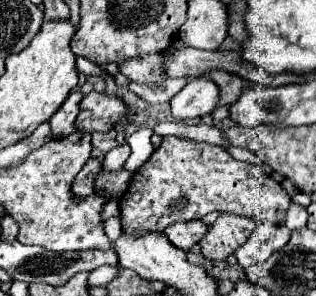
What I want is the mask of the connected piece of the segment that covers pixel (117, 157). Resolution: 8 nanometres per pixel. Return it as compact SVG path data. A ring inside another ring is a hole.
M127 144L109 150L109 152L105 154L105 160L103 160L103 170L105 170L105 172L117 172L117 170L121 170L121 168L125 166L127 158L129 158L129 152L131 152L131 150L129 150Z

